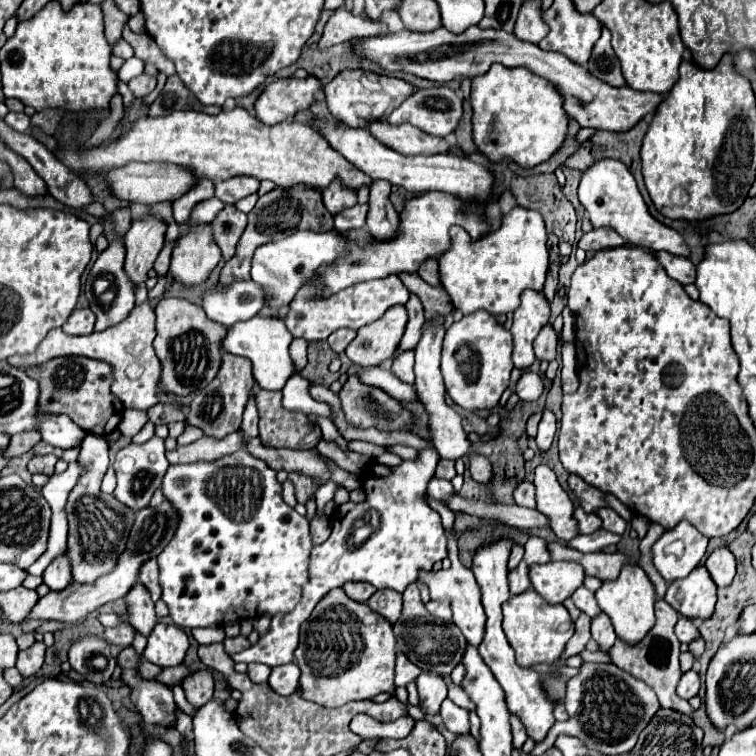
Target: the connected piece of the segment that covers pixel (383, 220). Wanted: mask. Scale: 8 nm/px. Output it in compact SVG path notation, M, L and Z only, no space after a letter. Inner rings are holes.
M374 181L370 187L370 211L366 219L366 229L374 239L390 239L398 229L398 213L390 203L390 183Z

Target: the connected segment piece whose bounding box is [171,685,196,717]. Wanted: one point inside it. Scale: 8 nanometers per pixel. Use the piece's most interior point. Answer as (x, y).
(181, 702)

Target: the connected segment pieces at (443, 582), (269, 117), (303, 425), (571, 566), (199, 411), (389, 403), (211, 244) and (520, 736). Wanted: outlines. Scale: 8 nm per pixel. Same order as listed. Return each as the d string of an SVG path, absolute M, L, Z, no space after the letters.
M462 563L460 567L450 567L448 571L446 569L440 569L440 571L430 571L430 573L420 573L420 581L424 581L430 592L432 599L450 599L452 601L452 621L460 627L460 631L464 633L464 637L468 639L470 645L478 647L484 639L484 623L486 623L486 615L484 615L484 608L480 603L480 587L476 583L476 577L470 569L466 569Z
M276 79L260 93L254 103L254 115L264 125L276 125L298 111L306 109L314 101L314 93L320 89L320 81L306 79Z
M254 389L256 409L260 415L260 441L266 447L313 449L321 438L321 429L302 411L286 411L280 405L280 393Z
M550 561L544 565L530 567L532 587L548 601L548 603L564 603L572 593L584 585L584 569L578 563L566 561Z
M222 357L222 367L214 377L214 381L208 383L188 405L186 423L202 429L206 437L214 437L214 439L222 439L238 431L252 385L254 385L254 377L250 373L250 361L242 361L242 357Z
M350 375L340 391L342 409L346 421L354 427L376 427L382 431L408 431L412 413L404 411L402 405L386 395L378 387L360 383L356 375Z
M196 223L176 239L170 273L184 285L198 285L208 279L220 259L222 255L212 237L212 227L208 223Z
M510 717L510 729L512 729L512 747L520 749L526 741L526 731L522 729L522 723L516 717Z

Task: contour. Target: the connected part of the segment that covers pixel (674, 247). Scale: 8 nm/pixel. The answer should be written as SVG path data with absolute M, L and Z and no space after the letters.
M598 161L598 165L594 165L594 169L588 169L586 173L582 173L578 197L594 227L610 227L626 241L640 245L644 249L666 251L666 253L678 255L678 257L690 257L690 249L684 243L682 235L678 235L674 229L662 225L654 217L650 217L648 207L636 187L632 173L620 161Z

